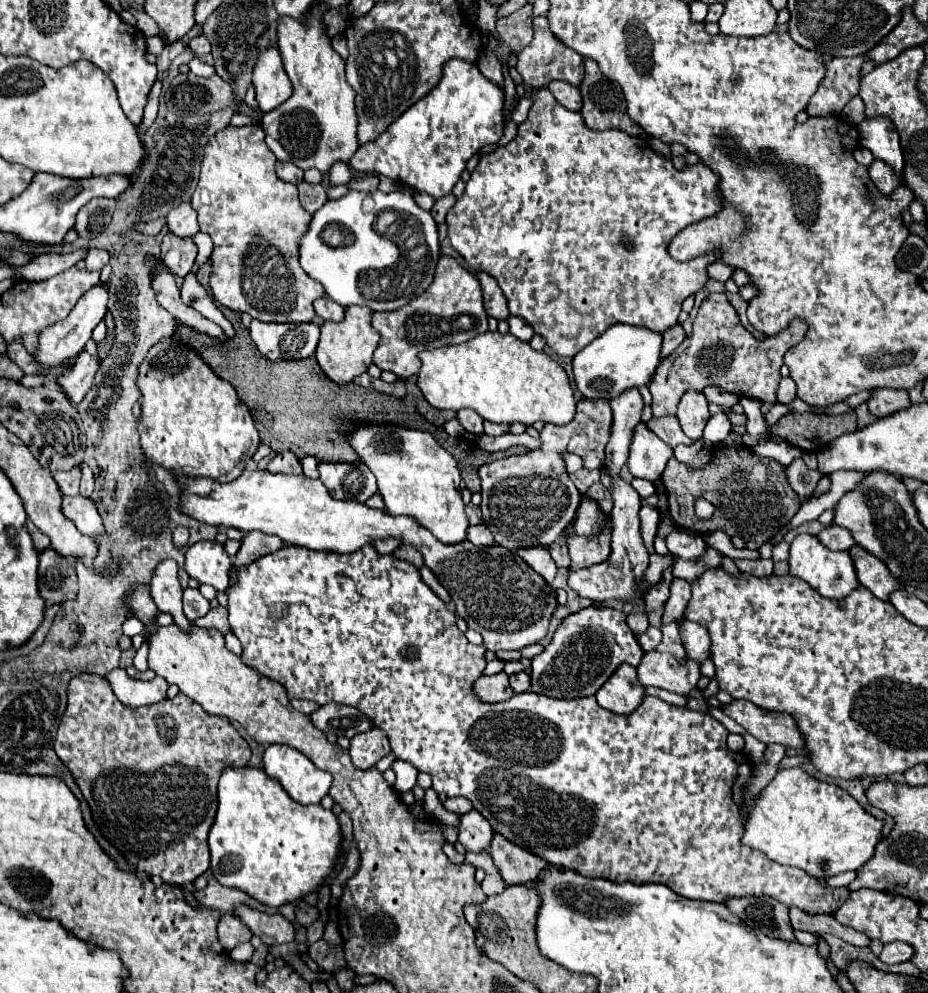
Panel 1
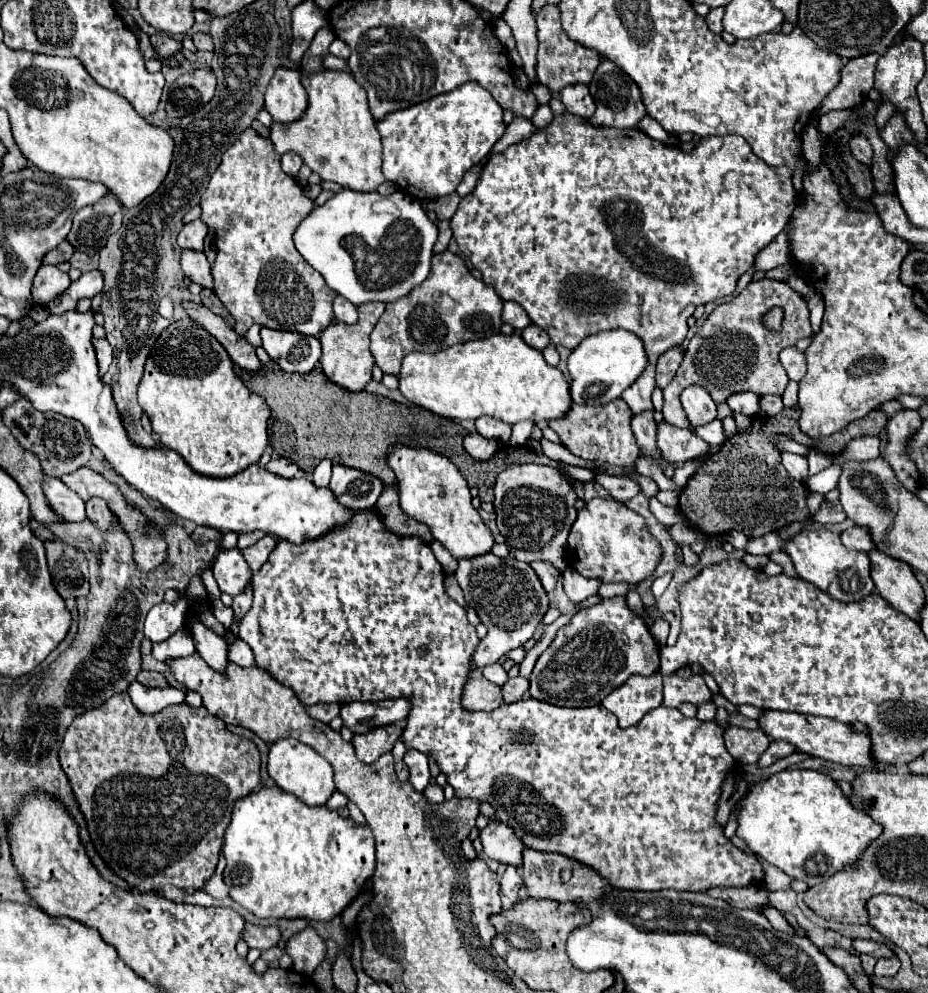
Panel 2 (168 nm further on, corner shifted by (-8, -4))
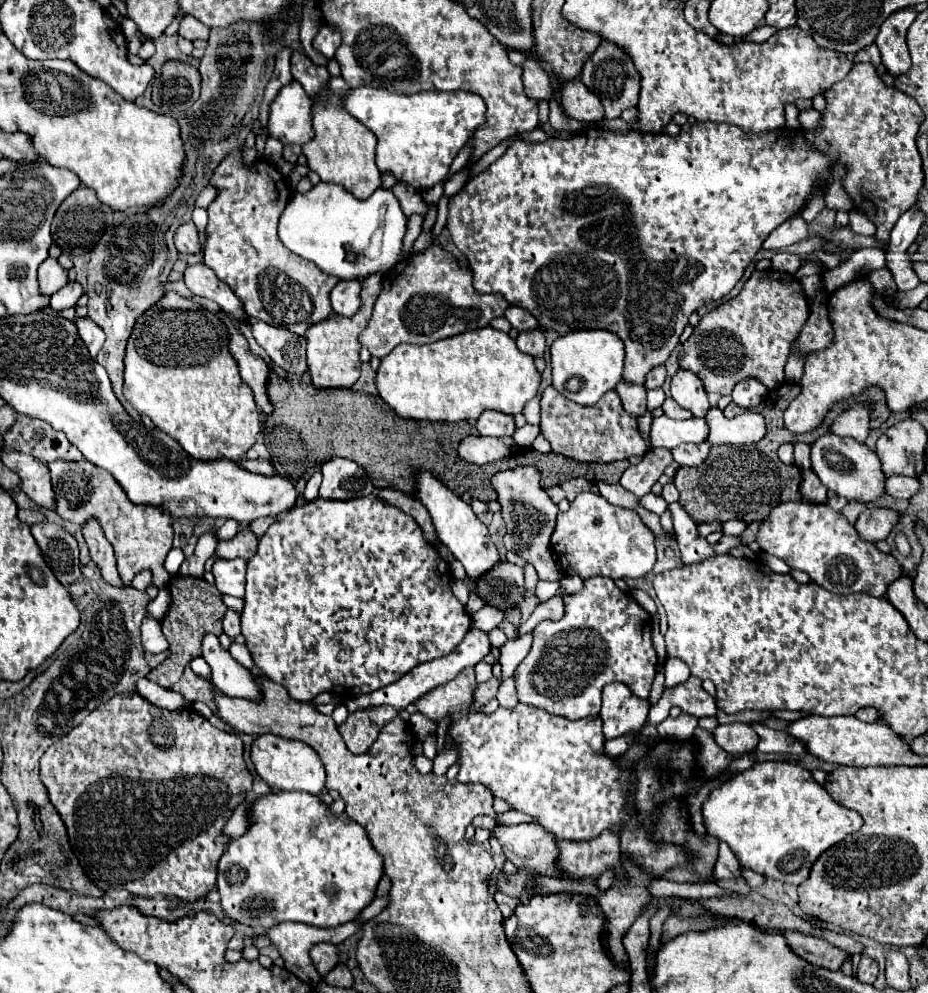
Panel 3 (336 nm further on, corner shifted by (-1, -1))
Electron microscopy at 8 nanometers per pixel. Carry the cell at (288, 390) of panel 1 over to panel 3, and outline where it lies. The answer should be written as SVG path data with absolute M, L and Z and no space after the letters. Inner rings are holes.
M271 372L267 388L271 402L275 404L275 412L265 420L265 446L271 454L271 464L275 466L277 474L291 480L293 484L301 480L307 482L315 472L321 470L327 460L343 456L357 462L371 476L377 488L393 488L415 496L417 482L413 476L417 470L423 470L431 472L457 496L471 492L473 498L489 502L491 478L497 472L513 470L517 466L535 466L541 474L543 488L557 486L571 478L587 478L591 484L597 484L599 480L615 484L629 466L627 460L611 464L587 464L575 462L555 452L541 454L537 450L521 450L519 454L499 462L475 466L461 460L457 454L459 442L469 434L477 434L469 422L415 422L397 418L391 410L387 410L387 404L379 396L345 388L317 390L311 384L307 372L301 376L289 376L287 380Z

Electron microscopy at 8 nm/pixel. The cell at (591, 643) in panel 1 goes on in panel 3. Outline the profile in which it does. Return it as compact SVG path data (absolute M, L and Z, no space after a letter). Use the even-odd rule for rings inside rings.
M591 576L583 580L583 590L563 596L565 616L557 622L543 620L533 628L533 644L523 662L515 668L515 686L519 702L547 710L567 720L595 718L601 710L601 690L609 682L621 682L629 690L647 700L655 678L657 656L651 642L651 616L635 602L635 598L615 586L611 578Z

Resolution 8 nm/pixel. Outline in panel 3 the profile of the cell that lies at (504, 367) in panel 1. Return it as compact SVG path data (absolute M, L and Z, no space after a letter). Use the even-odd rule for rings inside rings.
M491 326L463 332L451 338L437 340L433 344L411 346L401 344L391 354L387 354L375 374L375 386L379 396L401 416L411 420L431 420L431 422L461 422L477 420L483 410L499 410L505 414L519 414L527 400L537 396L541 376L535 370L531 356L523 356L515 348L515 342Z

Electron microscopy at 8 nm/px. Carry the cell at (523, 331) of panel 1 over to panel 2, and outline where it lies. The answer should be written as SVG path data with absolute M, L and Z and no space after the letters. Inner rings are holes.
M528 325L528 327L522 331L522 339L524 339L530 347L534 347L534 349L538 349L538 351L542 351L542 349L550 343L548 333L542 331L538 325Z

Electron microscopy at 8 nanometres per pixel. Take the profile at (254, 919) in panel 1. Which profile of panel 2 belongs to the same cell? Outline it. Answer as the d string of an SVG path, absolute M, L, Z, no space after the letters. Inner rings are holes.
M306 927L286 941L284 953L292 957L296 973L312 975L318 963L324 959L324 941L312 927Z

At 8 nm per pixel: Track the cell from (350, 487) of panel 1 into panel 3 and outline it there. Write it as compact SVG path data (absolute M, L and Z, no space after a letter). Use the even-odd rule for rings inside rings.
M331 458L323 464L323 484L319 496L327 500L351 500L359 496L369 496L375 486L367 472L347 458Z

